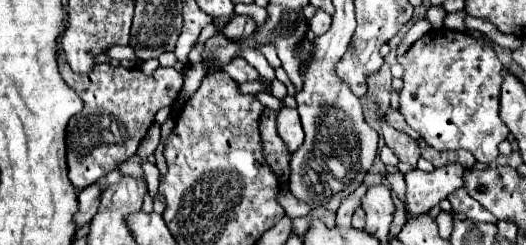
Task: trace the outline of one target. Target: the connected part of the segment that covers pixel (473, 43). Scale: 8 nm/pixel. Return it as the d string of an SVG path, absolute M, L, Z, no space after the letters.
M449 28L429 30L423 38L419 38L403 56L397 56L403 66L403 88L399 92L401 114L407 124L435 150L469 150L477 162L493 164L499 156L499 142L503 142L509 134L507 126L499 116L499 98L501 98L501 62L489 42L475 40L471 34L463 34Z

